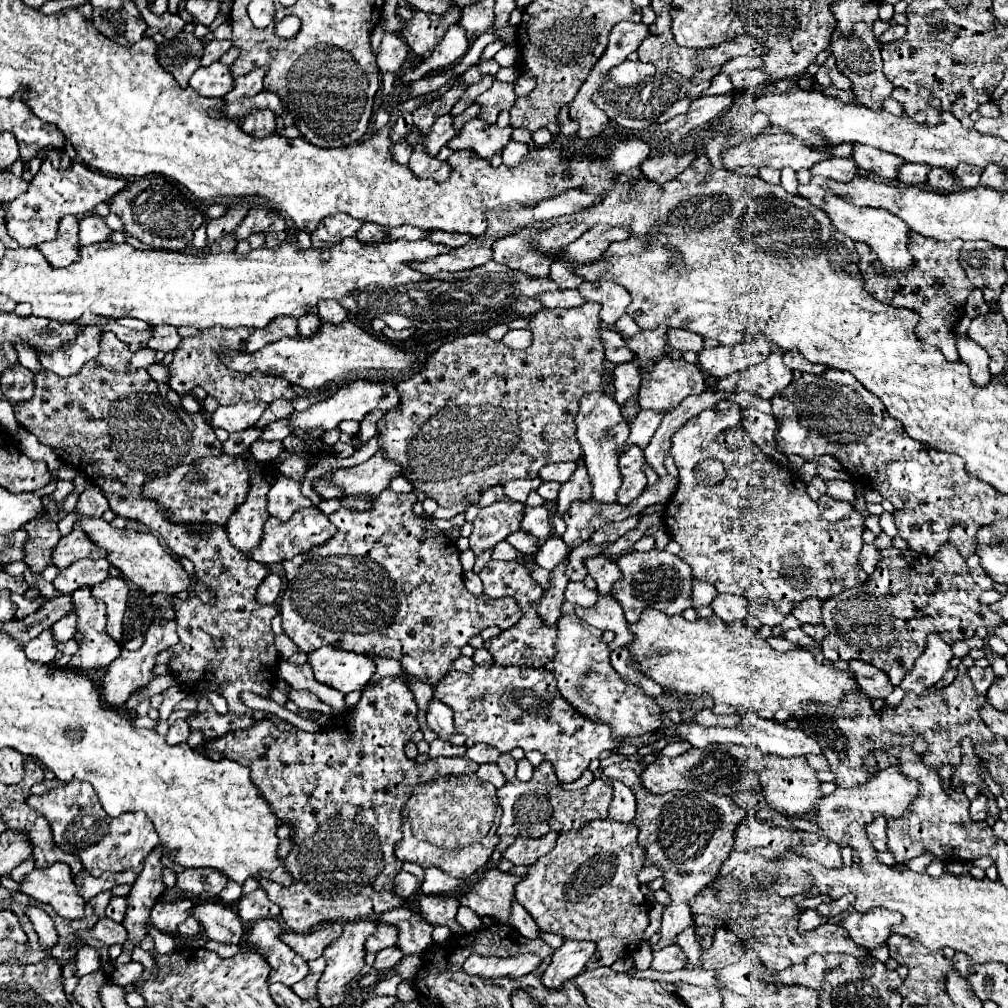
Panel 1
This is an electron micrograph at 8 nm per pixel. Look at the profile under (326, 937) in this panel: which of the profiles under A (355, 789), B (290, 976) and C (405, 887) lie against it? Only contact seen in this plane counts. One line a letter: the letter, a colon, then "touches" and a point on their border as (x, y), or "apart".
A: touches (313, 927)
B: touches (291, 947)
C: apart

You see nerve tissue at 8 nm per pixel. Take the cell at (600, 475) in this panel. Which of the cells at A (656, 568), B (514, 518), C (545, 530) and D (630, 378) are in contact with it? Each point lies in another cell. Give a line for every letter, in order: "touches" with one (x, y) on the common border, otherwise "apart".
A: apart
B: apart
C: apart
D: touches (615, 401)

